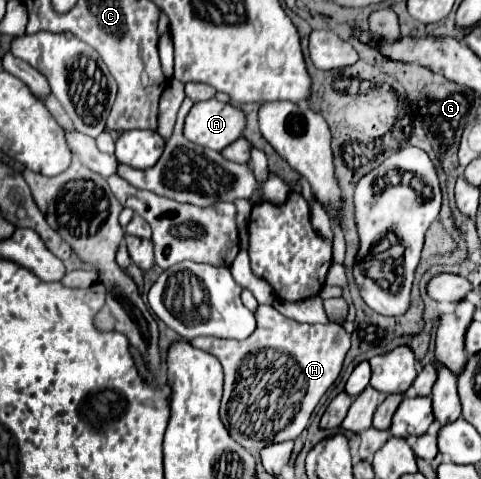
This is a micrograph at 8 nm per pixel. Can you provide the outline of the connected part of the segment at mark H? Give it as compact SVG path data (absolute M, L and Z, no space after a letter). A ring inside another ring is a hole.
M261 305L255 317L257 317L257 329L245 341L197 337L191 341L191 345L215 355L221 361L221 365L225 369L221 421L237 443L241 443L245 449L249 449L251 453L257 455L267 445L297 439L303 433L303 429L309 425L309 417L311 417L313 409L317 407L319 399L335 383L335 379L341 373L345 355L349 351L349 333L337 323L333 323L333 325L297 323L293 319L287 319L279 311L275 311L275 307L271 307L271 305ZM247 357L261 359L261 365L255 365L255 369L251 371L251 377L243 379L241 365L247 361Z

